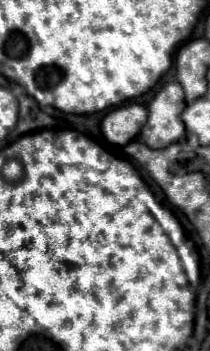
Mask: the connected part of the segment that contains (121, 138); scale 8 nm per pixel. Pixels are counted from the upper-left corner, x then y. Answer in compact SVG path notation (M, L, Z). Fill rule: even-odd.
M138 103L120 105L108 111L106 117L102 119L100 123L102 133L110 143L124 147L140 133L140 127L144 125L144 115L146 115L146 107Z

